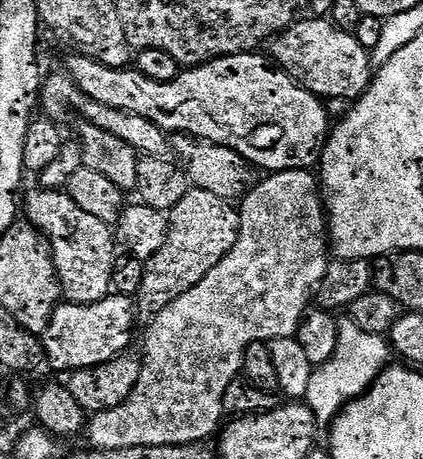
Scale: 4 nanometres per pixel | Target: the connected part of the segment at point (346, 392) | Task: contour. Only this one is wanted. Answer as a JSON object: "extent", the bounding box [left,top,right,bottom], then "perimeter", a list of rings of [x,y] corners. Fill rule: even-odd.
{"extent":[304,317,392,428],"perimeter":[[[349,317],[343,318],[338,324],[336,353],[332,353],[327,363],[314,369],[312,382],[308,384],[304,402],[312,409],[315,424],[319,428],[329,428],[346,404],[362,398],[370,390],[391,359],[392,348],[383,336],[364,333]]]}

